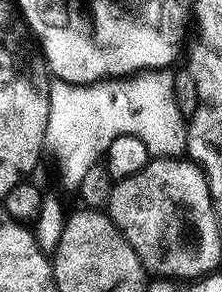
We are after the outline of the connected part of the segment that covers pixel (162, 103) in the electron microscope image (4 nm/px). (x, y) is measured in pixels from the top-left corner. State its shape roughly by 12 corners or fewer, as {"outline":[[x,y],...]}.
{"outline":[[174,73],[50,81],[45,148],[77,190],[112,139],[187,152]]}

